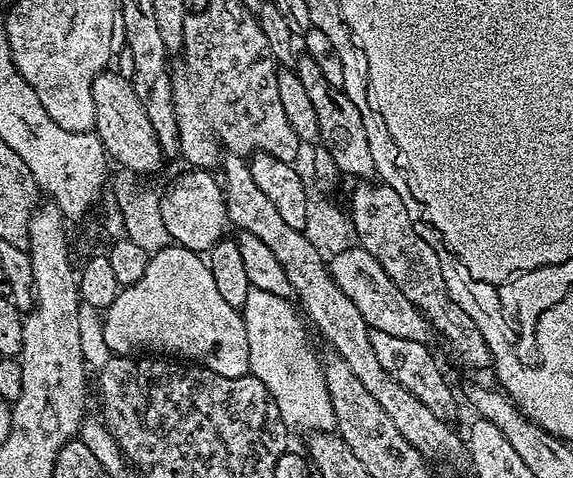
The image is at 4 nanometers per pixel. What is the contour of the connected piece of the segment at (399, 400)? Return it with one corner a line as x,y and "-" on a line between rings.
226,154
221,163
221,169
225,171
223,176
224,194
226,199
226,209
232,226
236,225
244,233
255,235
266,243
267,247
273,251
275,257
284,268
285,275
293,287
294,296
301,299
300,306
310,321
310,324
319,329
320,333
332,345
334,356
340,357
345,363
349,363
349,371
361,379
365,391
385,407
385,415
393,419
397,426
397,431
417,447
417,451
422,457
434,459
440,457
443,461
459,461
465,457
465,441
462,436
458,437
450,428
448,422
438,418
409,390
402,385
394,373
390,373
385,367
381,367
381,362
377,359
374,345
371,342
372,328
357,311
353,299
337,287
333,279
331,270
328,267
326,258
320,253
316,242
307,237
304,230
292,228
281,215
268,196
262,194
261,187
253,180
253,175
248,162
240,154

